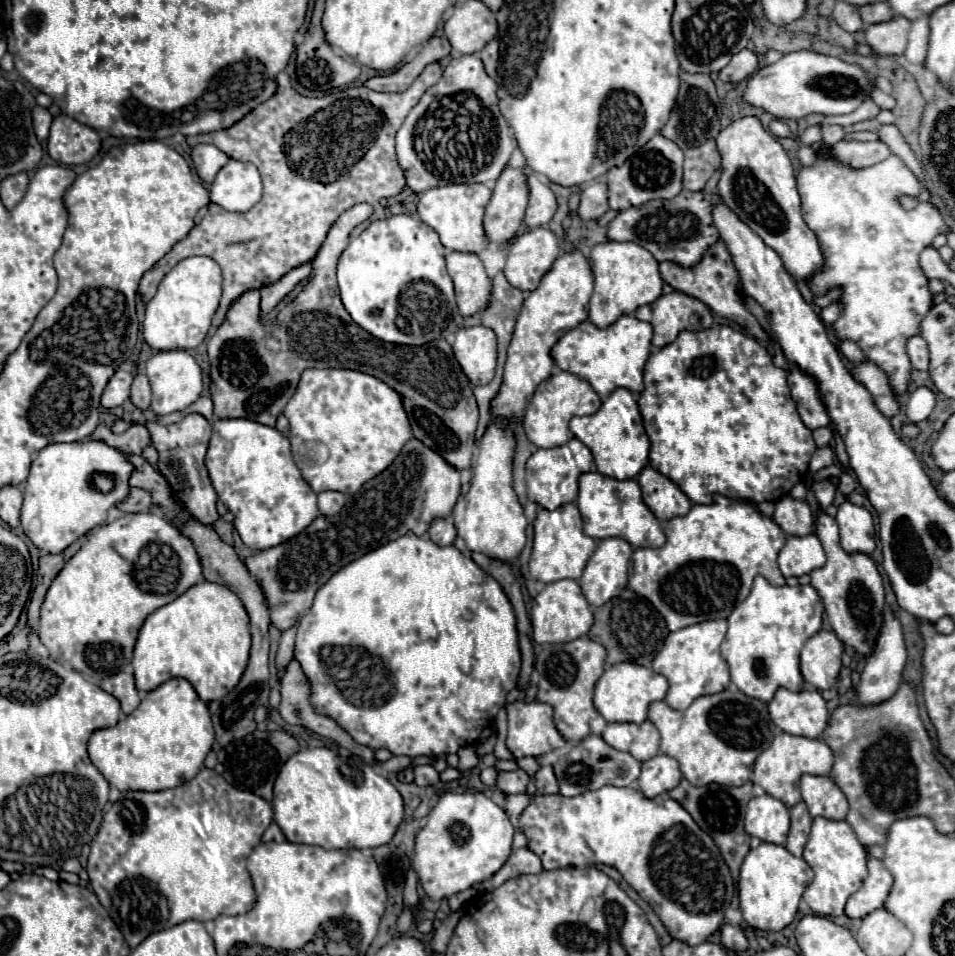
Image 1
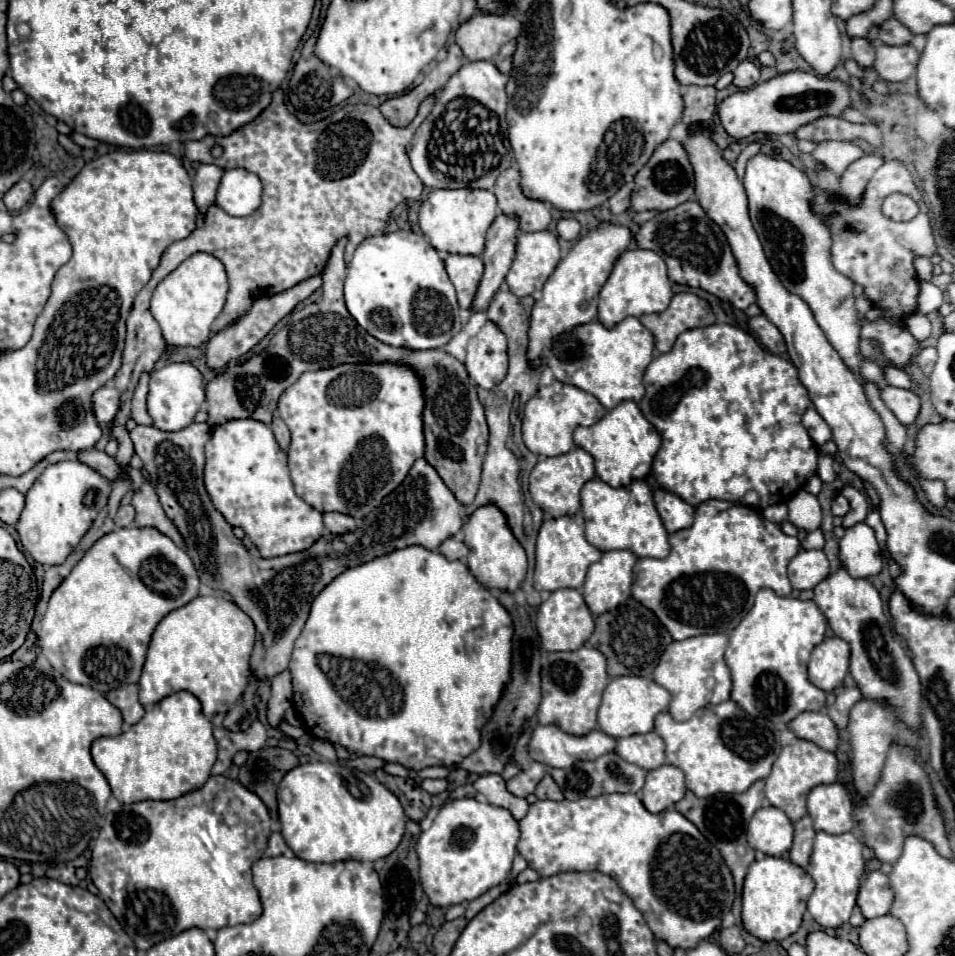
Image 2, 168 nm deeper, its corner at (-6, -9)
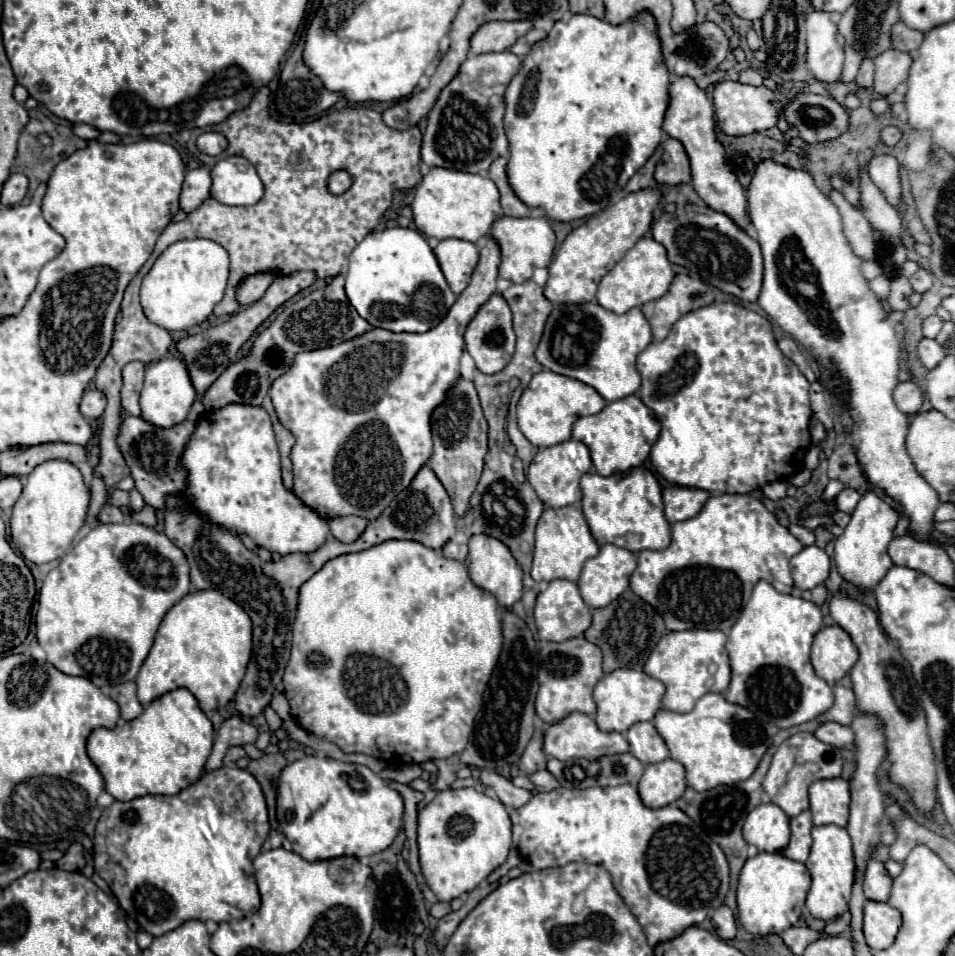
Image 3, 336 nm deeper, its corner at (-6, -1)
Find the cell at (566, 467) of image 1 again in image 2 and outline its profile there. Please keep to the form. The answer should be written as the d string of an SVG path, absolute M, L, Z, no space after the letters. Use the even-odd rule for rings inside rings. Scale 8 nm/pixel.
M573 448L567 454L555 458L543 458L541 462L537 462L533 472L529 474L529 494L543 512L549 510L553 518L559 518L565 514L579 512L581 486L593 478L595 478L595 466L591 454L587 454L583 448Z

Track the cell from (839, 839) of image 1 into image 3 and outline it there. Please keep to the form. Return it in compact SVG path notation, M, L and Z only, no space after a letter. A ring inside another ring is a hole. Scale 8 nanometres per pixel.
M835 824L813 826L811 836L813 836L813 846L811 846L811 854L805 862L805 866L807 866L813 882L811 882L805 906L813 918L829 922L847 912L847 902L851 896L853 874L855 874L853 846L851 846L851 838L849 838L847 830L841 826L835 826Z

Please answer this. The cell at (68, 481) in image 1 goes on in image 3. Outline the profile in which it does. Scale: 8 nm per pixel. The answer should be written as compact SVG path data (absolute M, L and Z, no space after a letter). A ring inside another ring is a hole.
M49 460L45 464L39 464L25 478L23 494L15 502L9 522L11 538L23 558L35 564L59 560L69 550L79 528L85 522L89 500L89 486L75 464L65 460Z

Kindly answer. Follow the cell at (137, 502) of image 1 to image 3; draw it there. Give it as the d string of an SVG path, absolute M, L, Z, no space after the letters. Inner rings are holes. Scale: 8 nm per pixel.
M105 504L105 506L101 508L101 512L99 512L97 520L99 520L99 522L113 522L113 524L121 524L121 522L123 522L123 514L121 514L121 510L119 510L117 506L113 506L113 504Z

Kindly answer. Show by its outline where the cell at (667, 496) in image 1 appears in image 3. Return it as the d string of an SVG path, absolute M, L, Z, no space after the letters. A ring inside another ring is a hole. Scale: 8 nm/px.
M671 486L663 490L663 502L665 502L665 518L669 524L687 520L691 516L697 516L707 502L709 492L699 488L683 488L683 486Z

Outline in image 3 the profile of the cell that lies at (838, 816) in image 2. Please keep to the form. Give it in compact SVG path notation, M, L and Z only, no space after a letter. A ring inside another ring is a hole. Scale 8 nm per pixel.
M843 778L817 780L809 786L813 824L847 826L849 820L849 782Z

